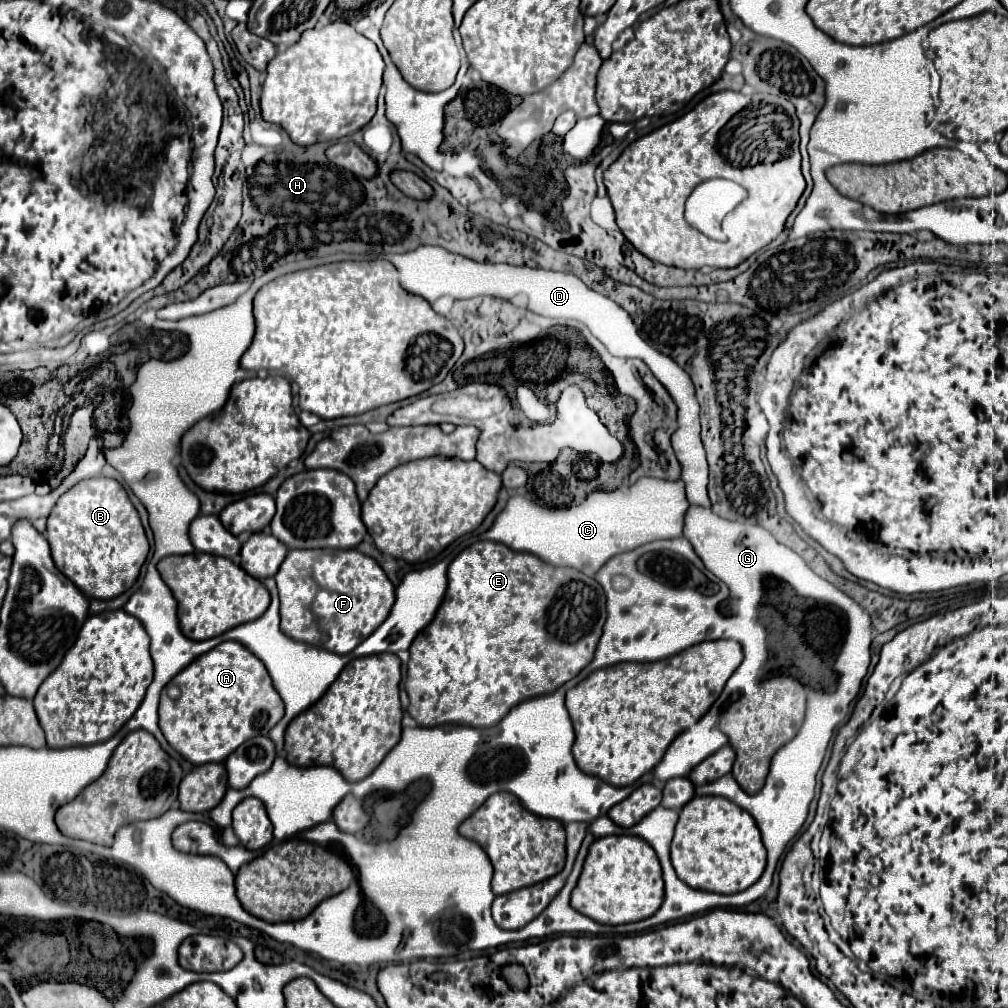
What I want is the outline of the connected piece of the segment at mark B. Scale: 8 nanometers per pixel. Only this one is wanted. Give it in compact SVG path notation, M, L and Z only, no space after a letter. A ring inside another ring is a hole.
M88 478L62 494L46 524L56 566L86 596L110 600L128 590L148 556L150 544L126 490L114 478Z

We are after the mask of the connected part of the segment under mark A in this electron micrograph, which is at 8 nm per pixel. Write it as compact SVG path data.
M222 642L210 652L198 656L192 664L188 664L182 672L178 672L172 680L180 688L180 696L176 700L170 700L166 690L160 698L160 730L168 744L188 762L192 764L206 764L206 762L224 762L232 750L236 750L242 742L248 738L254 738L256 734L268 736L268 732L278 724L278 720L284 716L284 702L280 694L276 692L272 678L262 664L260 658L256 658L246 646L240 642Z

